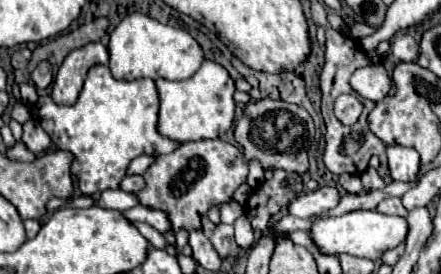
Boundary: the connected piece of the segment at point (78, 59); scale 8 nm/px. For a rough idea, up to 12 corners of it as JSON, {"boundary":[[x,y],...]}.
{"boundary":[[103,43],[71,51],[51,91],[59,105],[75,105],[89,67],[107,61]]}

